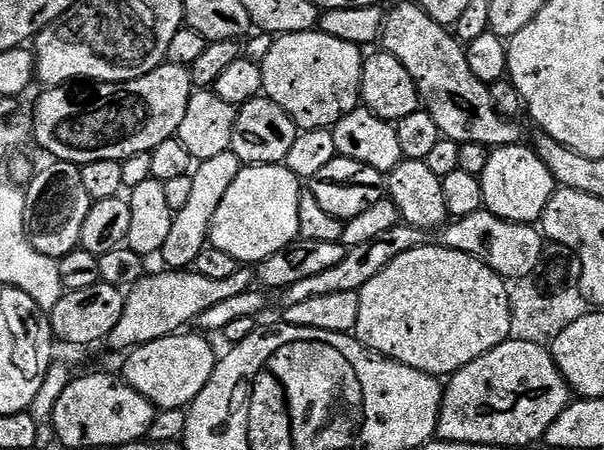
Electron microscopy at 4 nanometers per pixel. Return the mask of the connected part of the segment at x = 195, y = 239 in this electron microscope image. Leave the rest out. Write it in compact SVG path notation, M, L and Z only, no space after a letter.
M231 150L218 154L215 158L201 160L195 165L191 173L194 187L190 199L186 201L186 206L182 206L182 210L173 215L170 235L166 238L162 253L165 269L188 270L195 265L198 254L209 243L208 232L212 229L214 214L218 214L218 206L222 206L226 190L234 186L234 178L238 178L241 167L240 159Z

